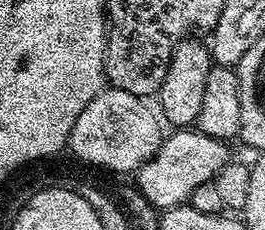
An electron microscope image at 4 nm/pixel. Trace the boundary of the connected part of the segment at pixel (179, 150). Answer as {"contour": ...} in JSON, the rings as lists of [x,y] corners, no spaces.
{"contour":[[[180,127],[172,134],[163,138],[160,149],[146,164],[140,166],[134,174],[134,184],[136,188],[142,191],[142,195],[146,195],[148,202],[158,211],[173,209],[176,205],[182,205],[191,202],[194,191],[198,191],[198,187],[215,182],[218,171],[222,171],[222,167],[226,167],[230,160],[228,154],[229,146],[223,141],[214,139],[210,135],[201,133],[192,127]]]}

